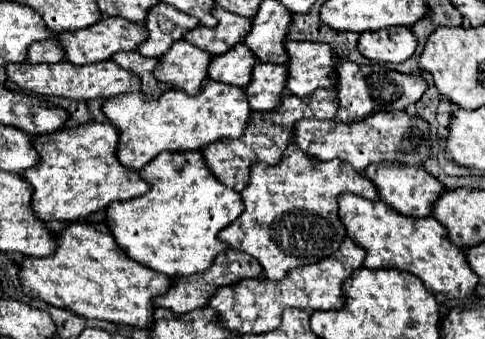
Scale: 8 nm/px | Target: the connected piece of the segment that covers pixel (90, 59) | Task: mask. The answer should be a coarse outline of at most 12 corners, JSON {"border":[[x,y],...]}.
{"border":[[104,17],[80,31],[54,33],[76,65],[134,51],[148,29]]}

